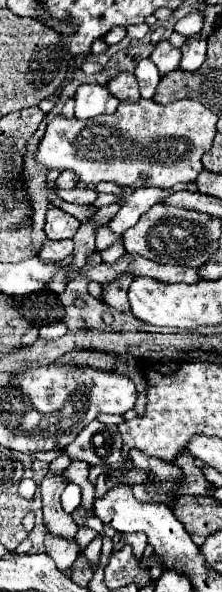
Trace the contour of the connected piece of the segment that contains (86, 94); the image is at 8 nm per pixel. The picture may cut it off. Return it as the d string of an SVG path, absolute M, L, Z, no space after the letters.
M81 85L75 93L77 119L89 119L101 113L115 113L117 107L117 97L113 97L105 85Z

